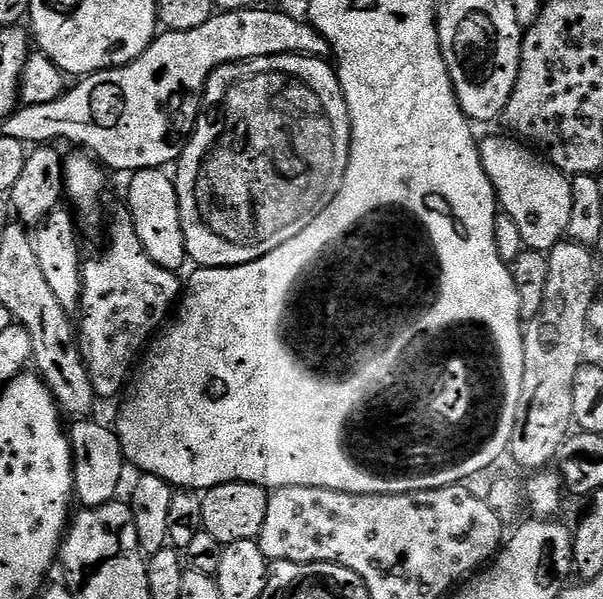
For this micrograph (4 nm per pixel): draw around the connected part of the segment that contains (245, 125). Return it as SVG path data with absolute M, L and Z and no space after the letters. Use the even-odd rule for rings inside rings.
M303 55L277 57L263 66L261 77L240 81L228 93L228 109L236 126L232 129L232 138L225 145L217 144L204 158L196 198L204 222L226 239L226 243L253 258L274 251L274 247L282 247L282 243L290 243L294 235L302 235L326 211L348 176L354 118L348 114L348 99L340 86L337 70L333 66L331 69L328 63Z

